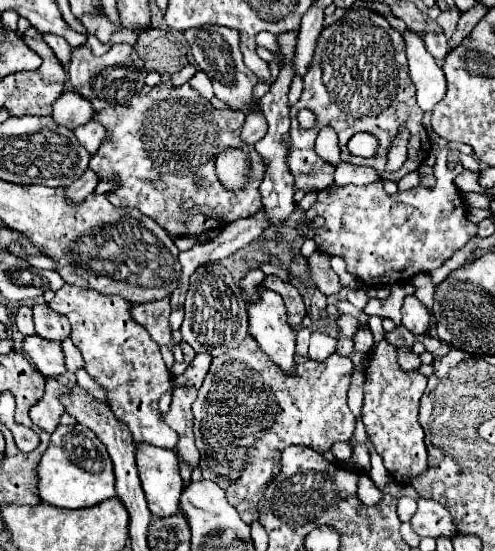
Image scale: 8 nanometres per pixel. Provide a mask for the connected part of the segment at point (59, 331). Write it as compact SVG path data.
M34 304L34 324L36 334L48 340L64 340L70 336L70 324L64 318L64 314L56 314L54 310L48 310L46 304Z

